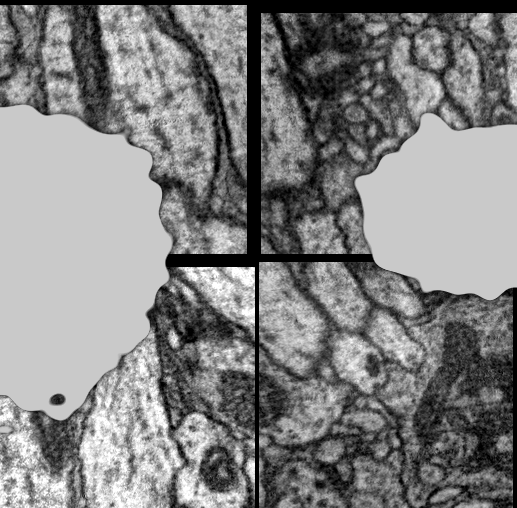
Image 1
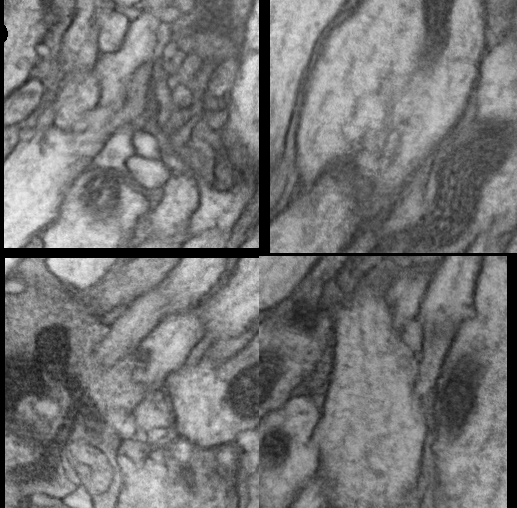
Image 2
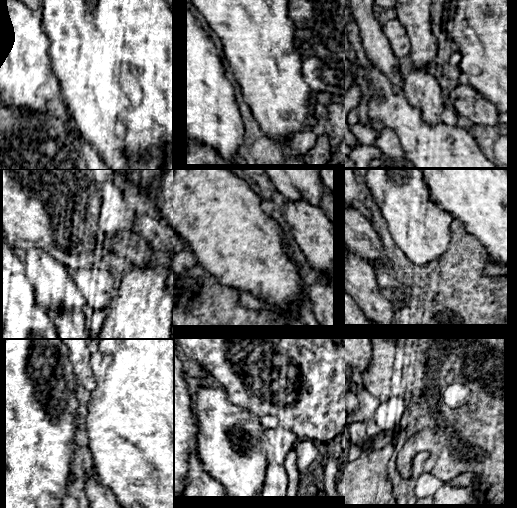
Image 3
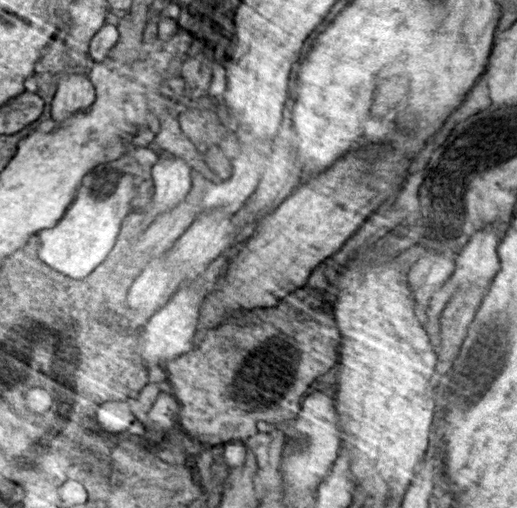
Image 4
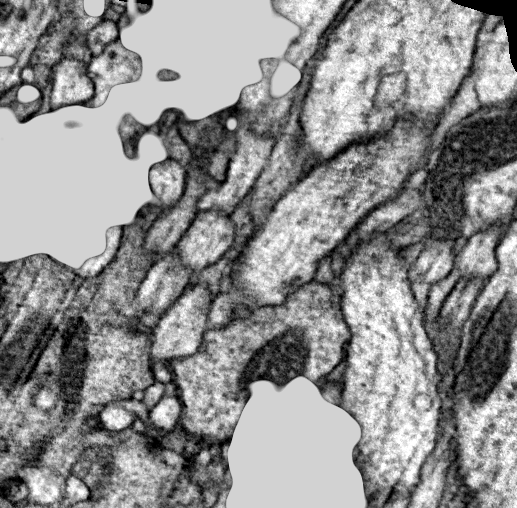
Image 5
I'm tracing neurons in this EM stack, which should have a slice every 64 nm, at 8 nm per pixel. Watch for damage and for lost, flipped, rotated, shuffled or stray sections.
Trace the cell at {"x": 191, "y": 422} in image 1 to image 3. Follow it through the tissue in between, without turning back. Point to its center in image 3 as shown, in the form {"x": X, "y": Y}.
{"x": 229, "y": 446}

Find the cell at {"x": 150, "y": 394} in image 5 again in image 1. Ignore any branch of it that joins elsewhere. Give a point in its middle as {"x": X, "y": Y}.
{"x": 370, "y": 421}

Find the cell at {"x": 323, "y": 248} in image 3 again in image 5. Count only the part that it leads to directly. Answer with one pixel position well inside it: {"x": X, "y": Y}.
{"x": 210, "y": 236}

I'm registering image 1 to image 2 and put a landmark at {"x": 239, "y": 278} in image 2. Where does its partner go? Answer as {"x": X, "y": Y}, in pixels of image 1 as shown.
{"x": 283, "y": 286}

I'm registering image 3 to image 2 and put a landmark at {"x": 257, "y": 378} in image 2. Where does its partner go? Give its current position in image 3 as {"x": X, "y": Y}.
{"x": 276, "y": 366}

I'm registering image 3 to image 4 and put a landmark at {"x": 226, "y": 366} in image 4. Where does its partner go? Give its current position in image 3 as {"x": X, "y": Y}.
{"x": 299, "y": 353}

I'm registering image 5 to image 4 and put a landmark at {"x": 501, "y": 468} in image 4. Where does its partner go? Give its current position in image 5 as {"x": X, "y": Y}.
{"x": 512, "y": 471}

